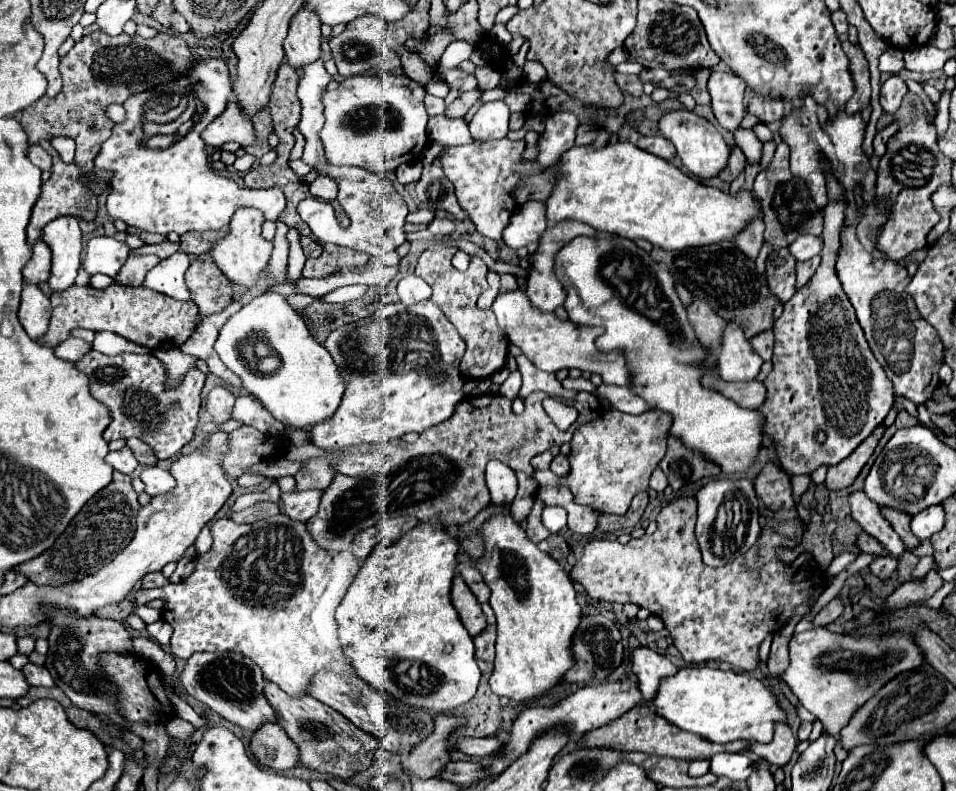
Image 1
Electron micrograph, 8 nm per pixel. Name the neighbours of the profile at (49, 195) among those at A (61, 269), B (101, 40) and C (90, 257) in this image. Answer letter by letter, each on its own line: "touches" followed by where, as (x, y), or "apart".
A: touches (56, 217)
B: touches (79, 171)
C: apart

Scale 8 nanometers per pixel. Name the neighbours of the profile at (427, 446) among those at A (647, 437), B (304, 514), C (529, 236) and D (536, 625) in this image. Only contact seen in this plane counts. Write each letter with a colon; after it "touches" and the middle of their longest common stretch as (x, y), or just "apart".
A: touches (584, 423)
B: touches (317, 508)
C: apart
D: touches (514, 517)

